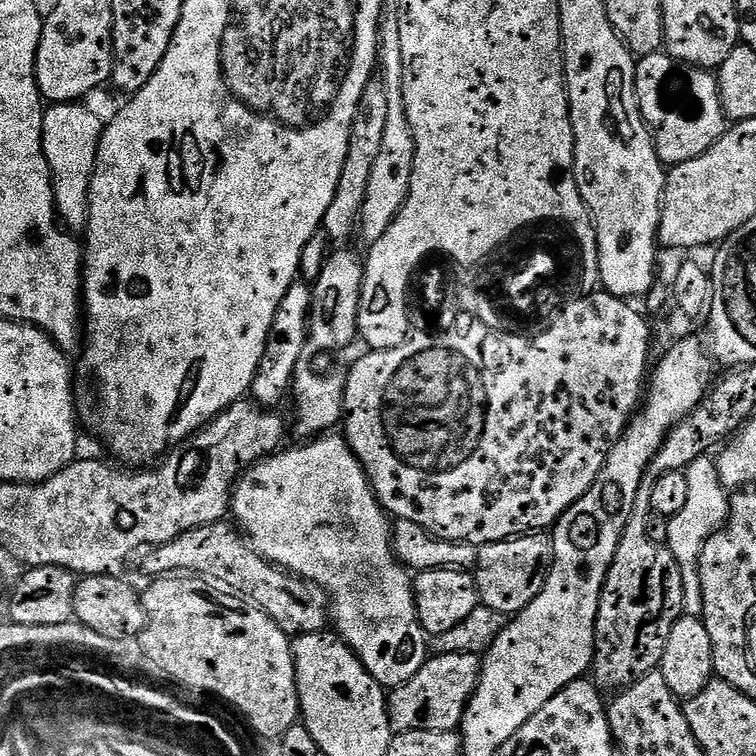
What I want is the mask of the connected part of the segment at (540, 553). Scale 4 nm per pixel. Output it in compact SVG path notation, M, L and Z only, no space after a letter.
M544 532L514 536L510 540L499 540L485 544L476 553L474 575L480 604L490 610L505 614L520 612L542 590L552 568L552 537Z

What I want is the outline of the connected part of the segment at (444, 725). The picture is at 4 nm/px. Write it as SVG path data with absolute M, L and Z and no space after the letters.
M432 654L428 661L404 684L387 693L388 717L393 733L410 730L459 729L466 706L480 681L480 656L474 654Z

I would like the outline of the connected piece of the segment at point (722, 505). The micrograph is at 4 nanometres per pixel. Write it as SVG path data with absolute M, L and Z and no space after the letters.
M711 455L700 456L697 460L684 469L687 483L686 503L682 510L674 514L668 521L668 549L674 554L678 562L678 570L682 570L682 602L684 603L684 615L704 615L704 603L702 602L702 586L700 585L700 555L704 544L724 526L728 520L730 496L724 484L720 481L716 460Z

